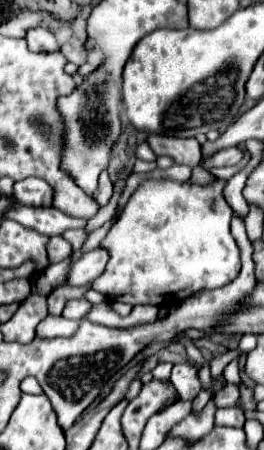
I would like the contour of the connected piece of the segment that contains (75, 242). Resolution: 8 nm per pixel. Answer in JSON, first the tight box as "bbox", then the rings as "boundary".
{"bbox":[62,228,86,250],"boundary":[[[70,228],[70,230],[62,232],[62,238],[66,238],[66,240],[74,246],[74,250],[78,250],[78,248],[84,244],[86,234],[84,234],[84,230],[80,230],[80,228]]]}

